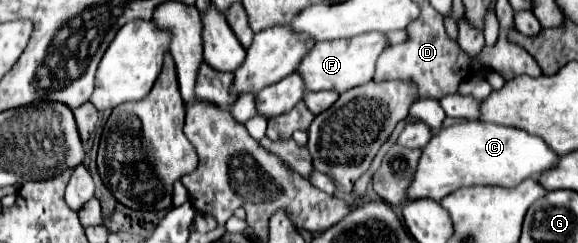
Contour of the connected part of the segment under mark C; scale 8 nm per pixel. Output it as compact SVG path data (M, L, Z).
M459 122L443 128L421 150L415 178L407 188L407 200L441 200L463 186L503 186L515 188L525 178L537 180L541 172L553 168L559 156L539 138L519 128L489 122Z

